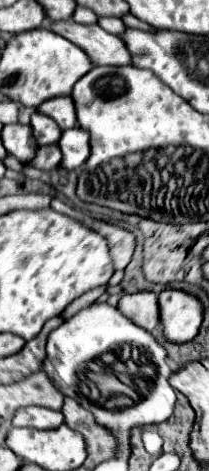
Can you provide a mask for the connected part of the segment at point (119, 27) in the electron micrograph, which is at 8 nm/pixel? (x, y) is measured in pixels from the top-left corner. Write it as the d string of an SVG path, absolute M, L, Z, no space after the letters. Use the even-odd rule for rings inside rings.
M99 17L99 25L107 31L107 33L113 33L113 35L121 35L125 31L125 25L121 19L117 17Z

